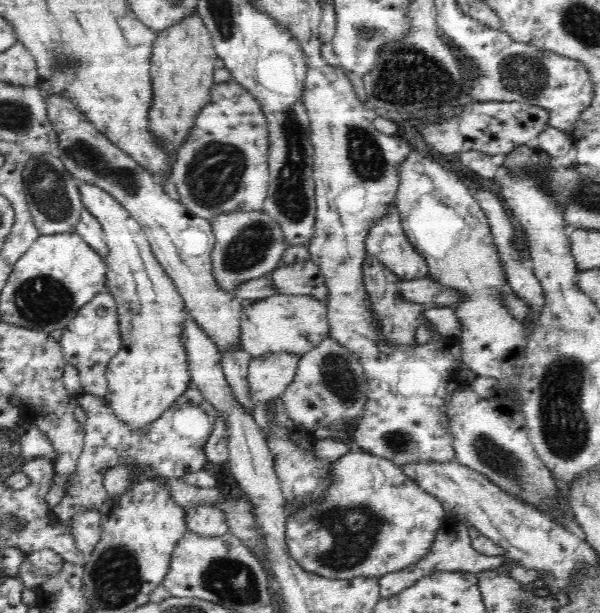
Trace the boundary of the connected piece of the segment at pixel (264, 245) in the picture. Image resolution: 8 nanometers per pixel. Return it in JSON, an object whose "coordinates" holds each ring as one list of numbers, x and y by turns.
{"coordinates":[[231,211,214,216,210,221,216,245,211,255,212,271,221,290,234,293,241,282,265,277,281,265,287,241,281,225,265,211]]}

